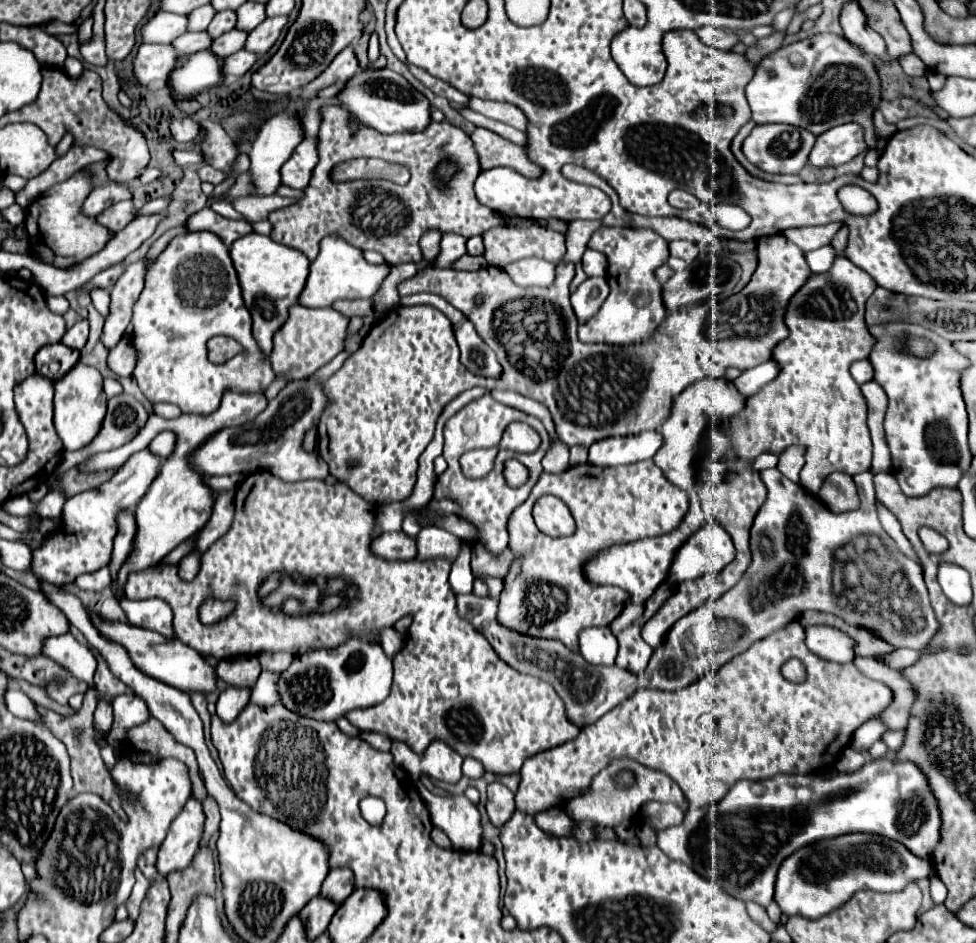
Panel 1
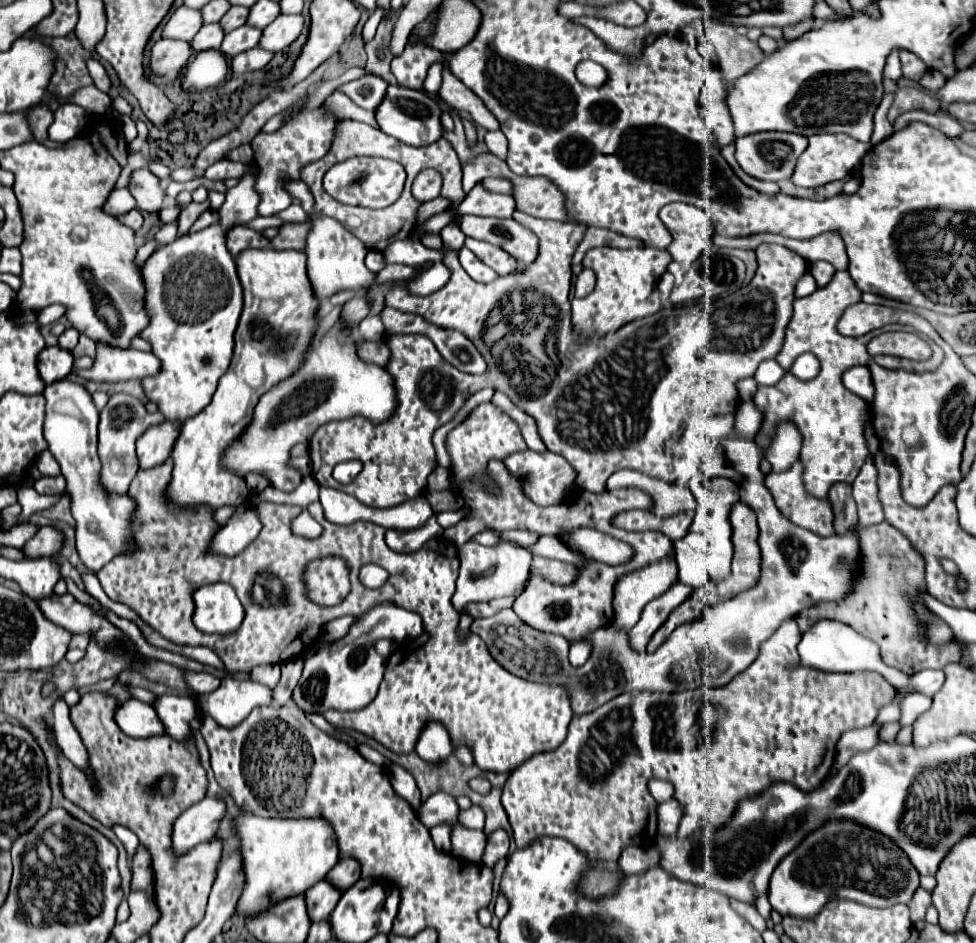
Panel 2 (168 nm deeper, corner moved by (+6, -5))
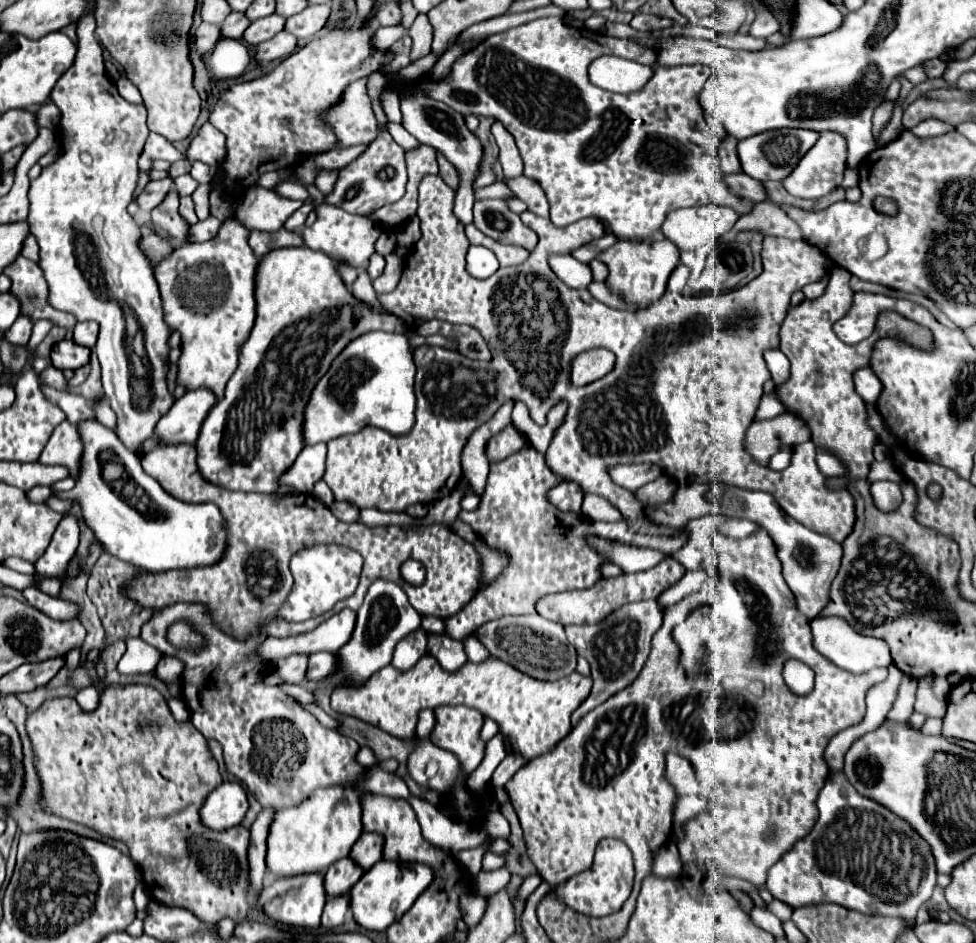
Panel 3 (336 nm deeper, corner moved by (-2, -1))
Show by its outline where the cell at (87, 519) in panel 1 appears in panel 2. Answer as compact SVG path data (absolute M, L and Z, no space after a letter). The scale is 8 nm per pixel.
M165 421L163 425L153 425L137 441L139 469L151 469L159 463L165 463L169 451L173 449L173 435L177 435L177 423Z

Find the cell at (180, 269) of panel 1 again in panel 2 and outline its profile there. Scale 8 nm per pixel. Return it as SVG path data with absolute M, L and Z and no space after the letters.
M249 167L249 171L239 179L239 183L225 193L227 201L219 209L217 225L211 225L197 233L177 237L173 243L157 249L141 267L141 277L143 277L143 287L145 287L145 311L149 315L149 325L141 331L141 337L151 343L153 353L163 363L161 373L141 379L141 385L147 399L155 403L169 421L179 421L179 419L183 421L197 415L213 397L219 377L225 375L231 363L233 335L235 335L241 307L243 307L243 293L241 293L237 271L235 271L235 259L225 247L225 231L231 229L233 225L239 225L243 221L251 221L257 217L257 205L261 197L255 189L255 181L257 181L257 173L253 167Z

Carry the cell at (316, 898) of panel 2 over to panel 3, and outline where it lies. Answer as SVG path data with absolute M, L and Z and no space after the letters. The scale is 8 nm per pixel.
M349 857L333 863L325 873L325 891L329 897L337 897L349 893L351 887L361 879L365 871Z

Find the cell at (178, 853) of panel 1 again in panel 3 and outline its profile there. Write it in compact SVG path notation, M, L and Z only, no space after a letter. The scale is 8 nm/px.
M223 781L213 793L209 793L201 807L201 817L207 827L217 831L235 827L247 813L247 793L237 781Z

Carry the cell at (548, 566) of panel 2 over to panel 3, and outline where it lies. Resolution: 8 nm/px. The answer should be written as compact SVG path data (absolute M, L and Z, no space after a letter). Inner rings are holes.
M523 447L503 461L493 461L487 489L481 495L481 505L477 511L461 511L461 519L473 527L477 537L491 549L499 549L509 557L505 571L491 581L453 617L445 619L447 635L453 639L465 639L477 631L483 623L501 619L505 615L531 615L537 613L535 605L541 597L549 593L573 591L593 587L601 579L601 567L609 563L595 547L587 543L589 535L599 539L609 539L625 543L631 547L651 547L671 555L685 541L683 535L677 537L647 537L633 535L623 521L603 523L589 521L579 513L563 513L549 507L545 495L555 487L559 479L545 465L545 455L537 455L531 447ZM539 479L547 479L539 485Z

